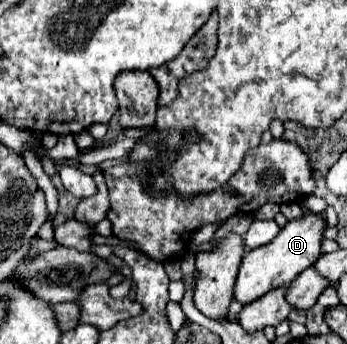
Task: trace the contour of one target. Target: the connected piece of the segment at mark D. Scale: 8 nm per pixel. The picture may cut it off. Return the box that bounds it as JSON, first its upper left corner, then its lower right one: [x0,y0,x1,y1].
[234,211,328,305]

